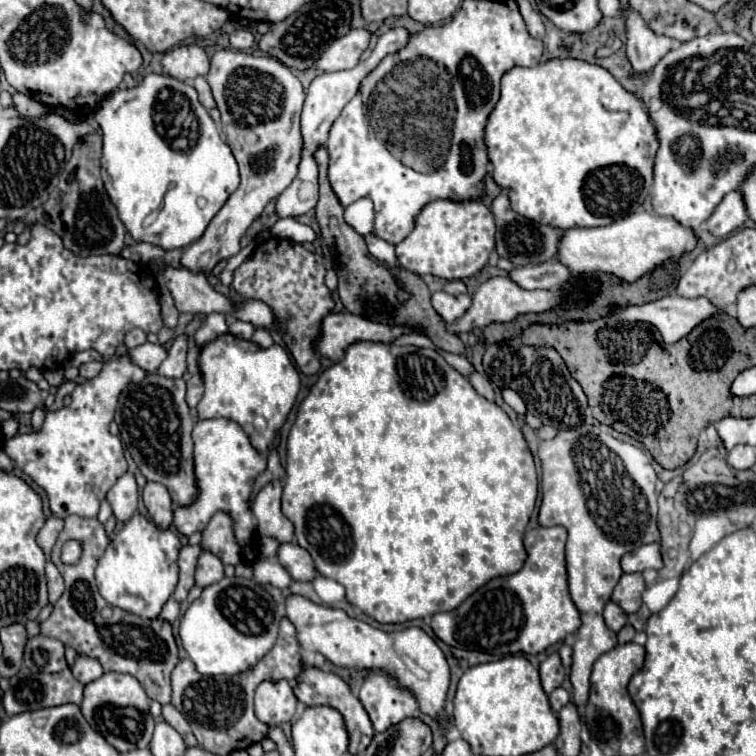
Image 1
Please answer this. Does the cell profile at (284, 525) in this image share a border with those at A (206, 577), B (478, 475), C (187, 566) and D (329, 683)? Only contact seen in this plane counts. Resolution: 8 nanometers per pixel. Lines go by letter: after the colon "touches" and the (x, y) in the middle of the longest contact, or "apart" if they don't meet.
A: apart
B: touches (284, 513)
C: apart
D: apart

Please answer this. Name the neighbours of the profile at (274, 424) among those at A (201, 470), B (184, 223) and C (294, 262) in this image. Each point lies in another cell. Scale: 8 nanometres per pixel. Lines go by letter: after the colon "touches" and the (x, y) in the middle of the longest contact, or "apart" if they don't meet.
A: touches (240, 427)
B: apart
C: touches (292, 358)

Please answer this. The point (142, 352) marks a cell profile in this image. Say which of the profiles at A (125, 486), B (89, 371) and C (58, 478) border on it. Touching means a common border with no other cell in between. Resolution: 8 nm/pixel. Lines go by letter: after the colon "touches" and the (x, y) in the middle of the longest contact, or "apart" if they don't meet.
A: apart
B: apart
C: touches (136, 364)

